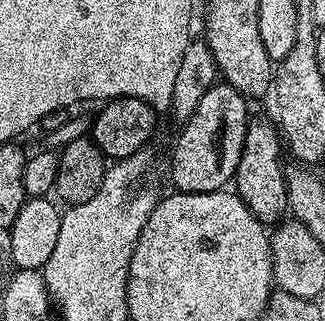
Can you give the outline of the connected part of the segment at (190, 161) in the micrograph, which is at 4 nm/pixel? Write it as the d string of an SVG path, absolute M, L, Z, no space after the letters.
M215 83L205 91L192 117L179 129L179 138L175 141L175 150L171 153L171 181L174 188L181 193L218 193L223 185L232 180L237 171L237 163L241 159L241 151L245 143L249 116L242 93L238 93L230 83Z

